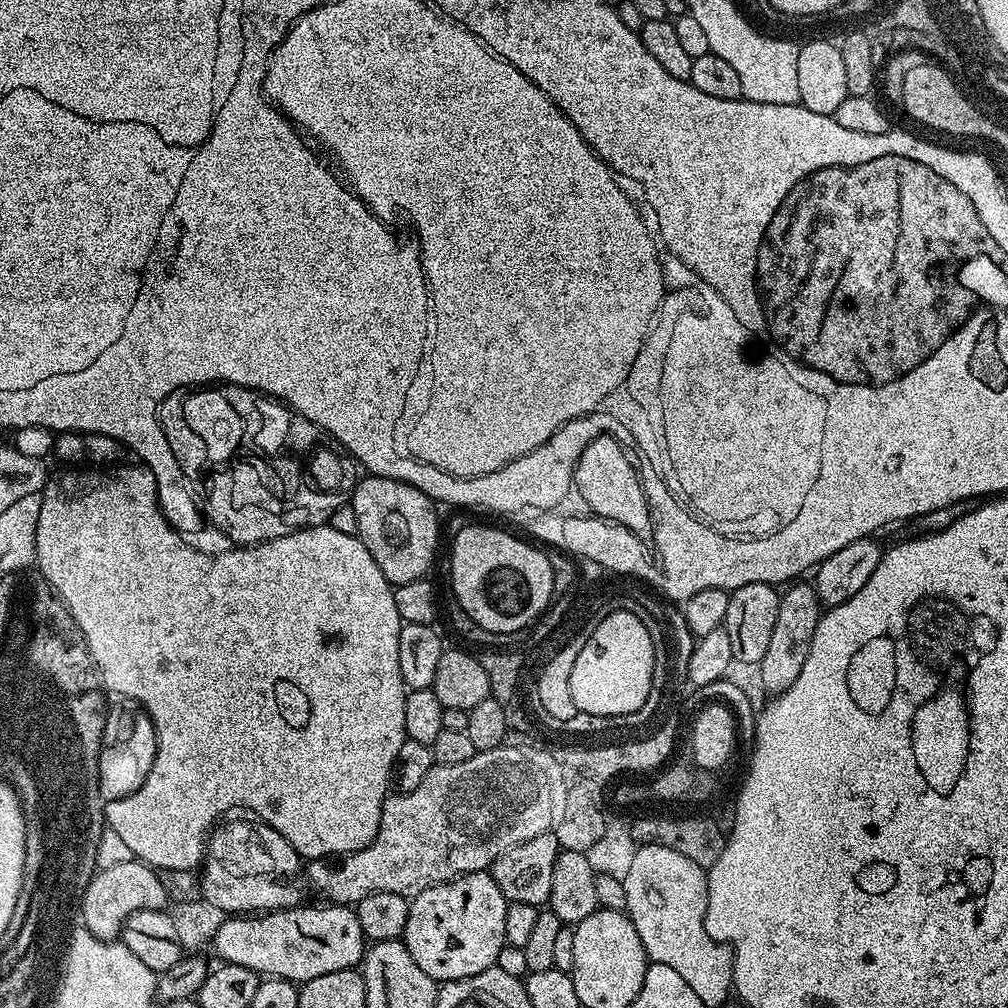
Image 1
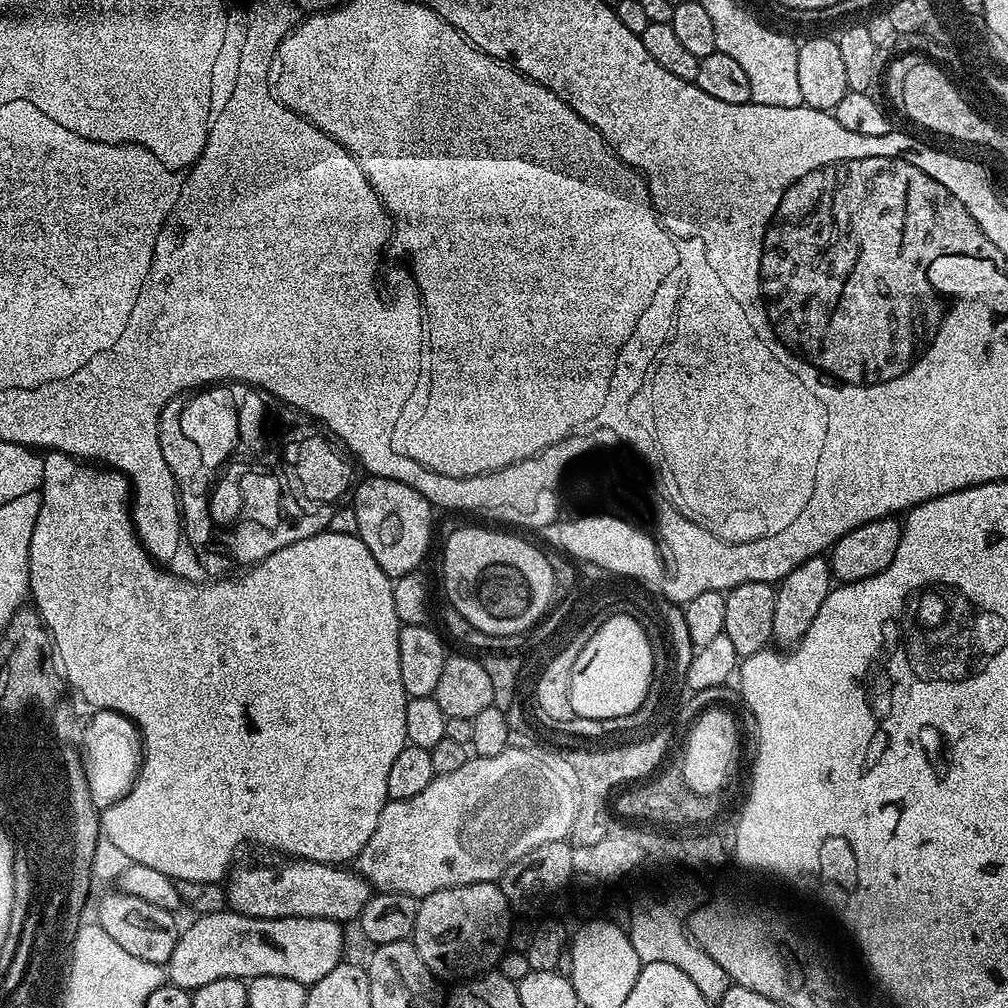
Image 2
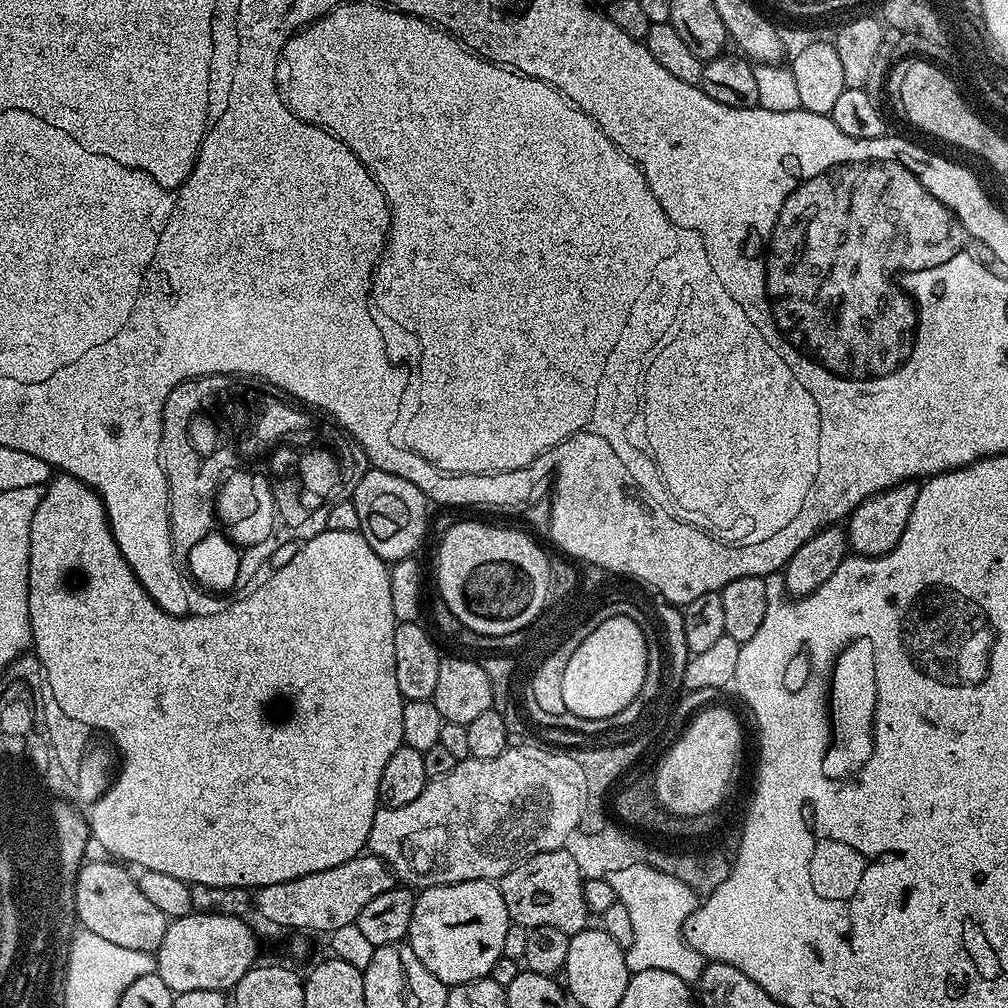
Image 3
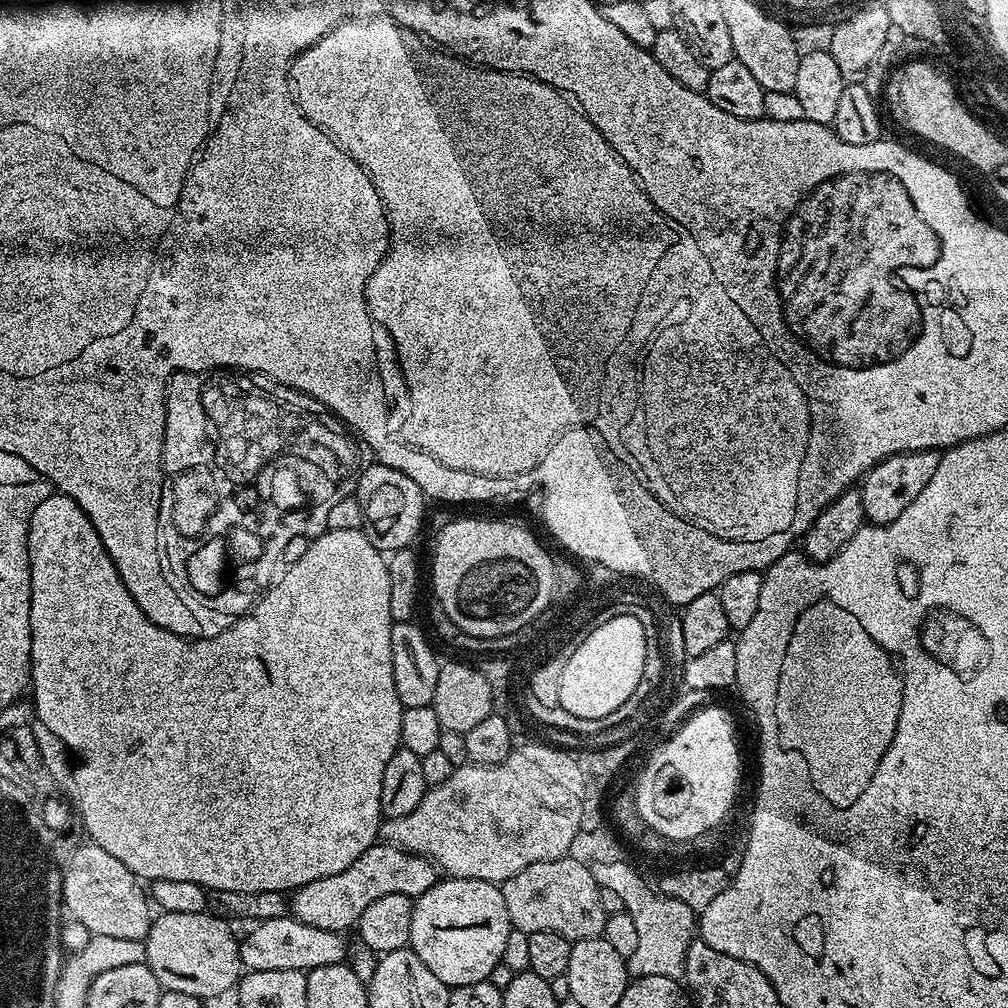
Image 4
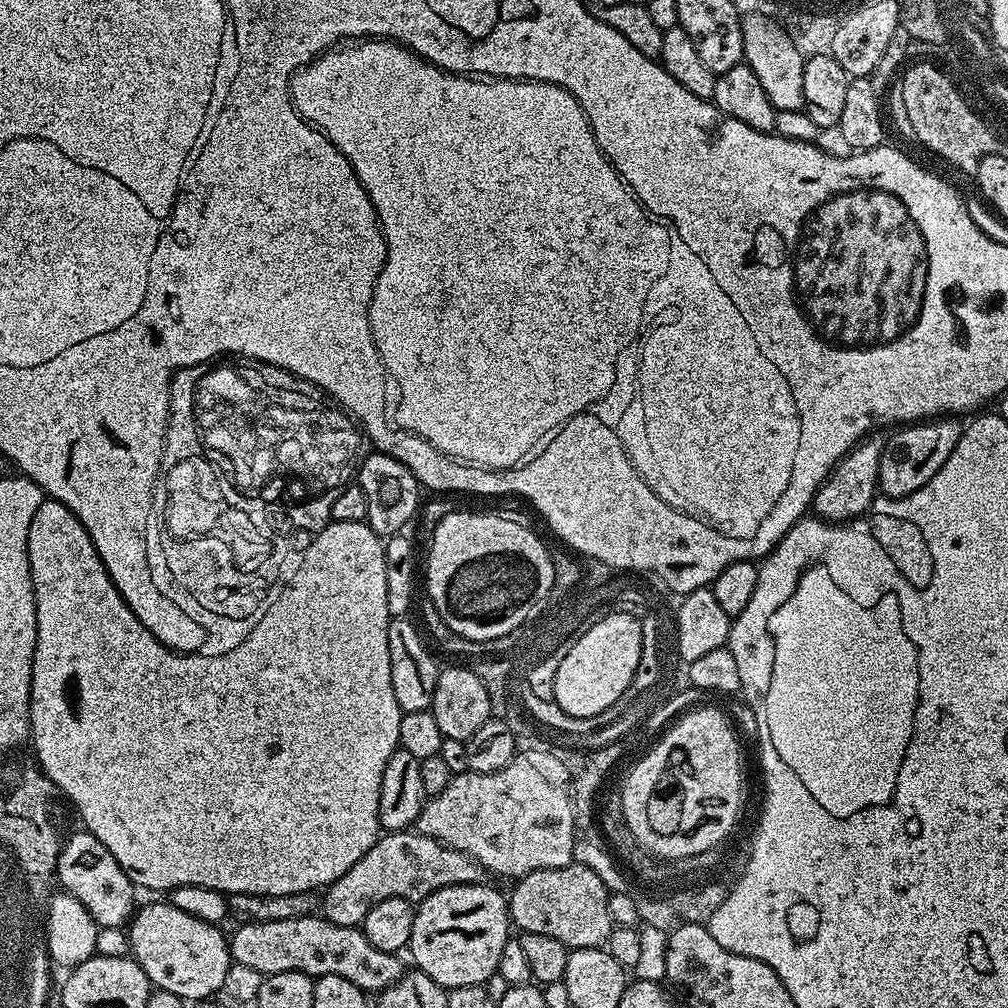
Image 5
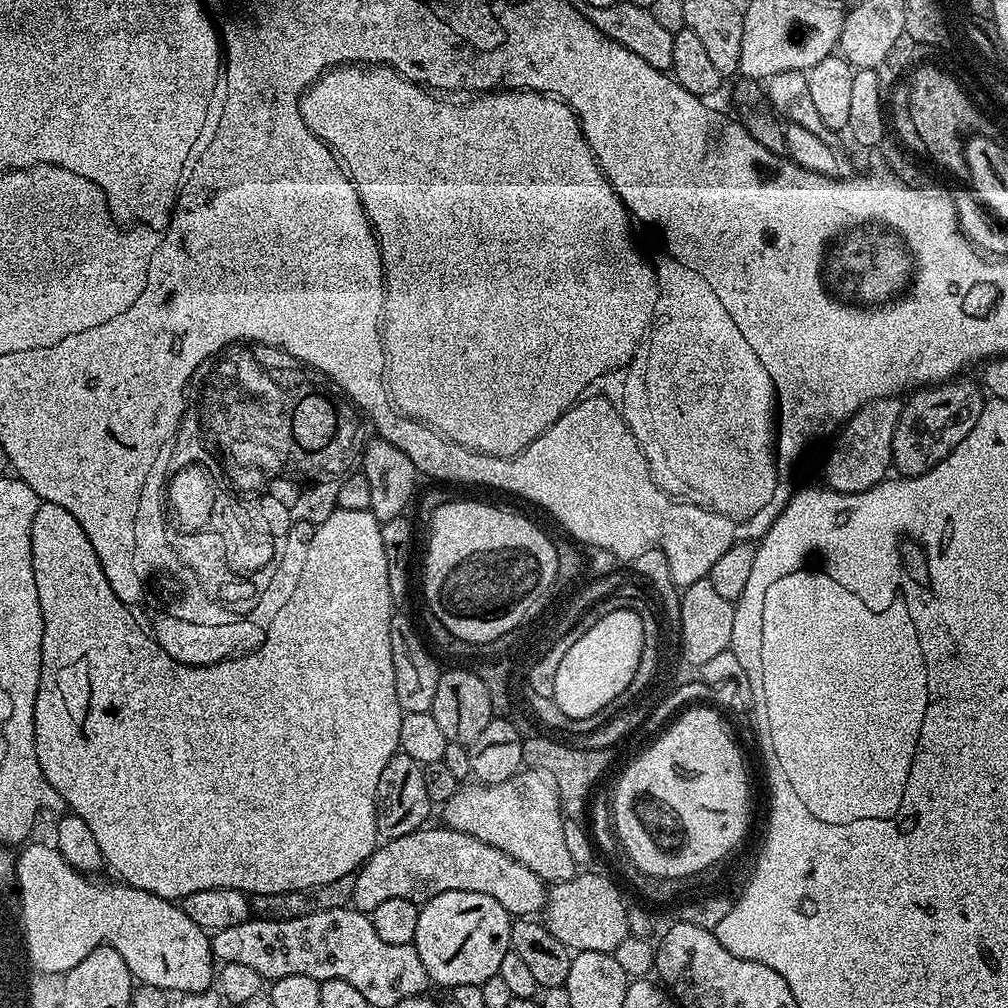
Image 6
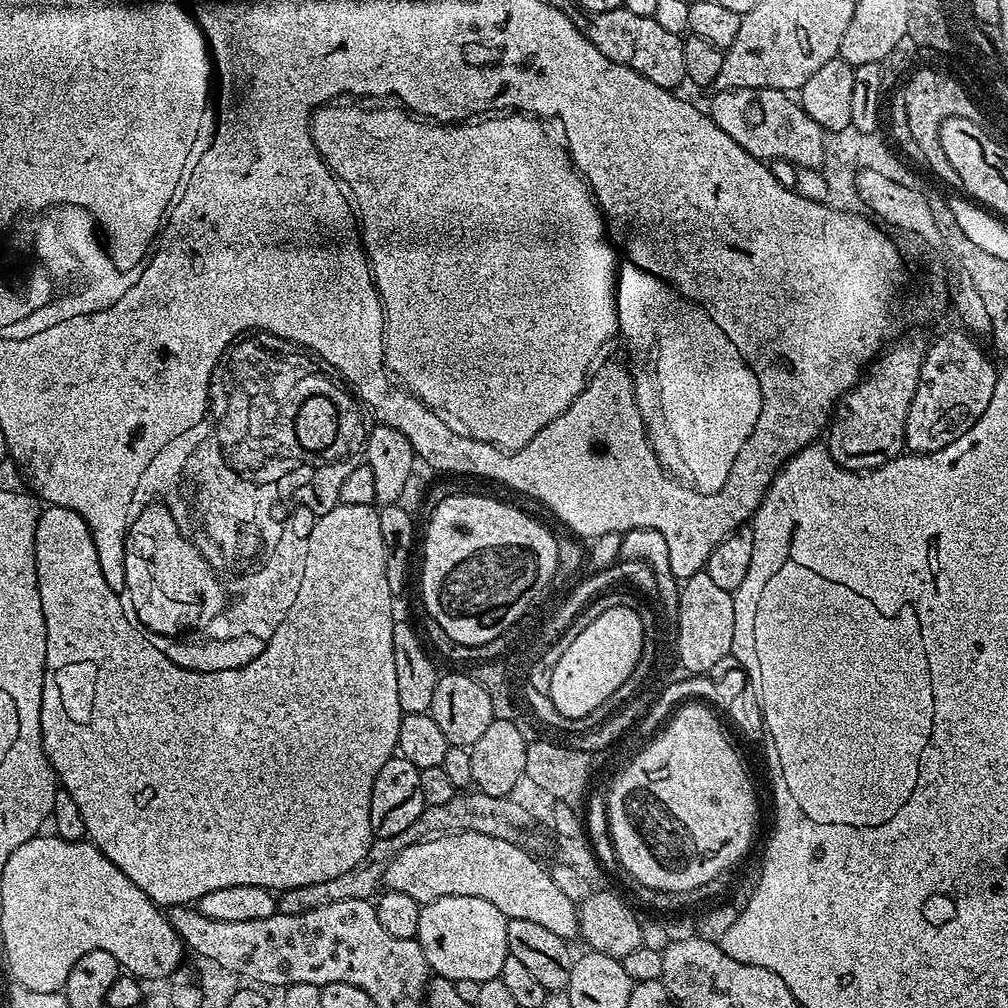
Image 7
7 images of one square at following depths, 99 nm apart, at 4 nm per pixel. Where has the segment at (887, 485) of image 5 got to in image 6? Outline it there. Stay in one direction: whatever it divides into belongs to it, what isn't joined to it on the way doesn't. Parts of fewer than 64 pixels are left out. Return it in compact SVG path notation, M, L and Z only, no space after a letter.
M964 379L924 386L907 397L908 404L906 400L900 409L898 426L894 426L892 443L892 468L900 471L897 473L901 477L921 476L934 470L934 466L938 466L958 442L967 440L970 430L974 430L974 422L978 422L982 414L986 396L980 393L978 385Z

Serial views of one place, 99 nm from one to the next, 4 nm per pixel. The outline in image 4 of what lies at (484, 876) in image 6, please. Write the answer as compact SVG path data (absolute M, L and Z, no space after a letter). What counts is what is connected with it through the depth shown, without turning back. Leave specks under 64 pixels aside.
M377 842L367 848L342 874L330 874L330 878L318 878L306 886L295 889L290 896L290 915L292 919L306 926L318 926L318 930L344 934L347 933L347 928L355 929L362 918L362 910L366 910L366 906L371 906L377 898L382 898L386 894L406 894L415 898L437 883L438 869L431 860L424 856L416 856L404 848L395 848L393 844Z

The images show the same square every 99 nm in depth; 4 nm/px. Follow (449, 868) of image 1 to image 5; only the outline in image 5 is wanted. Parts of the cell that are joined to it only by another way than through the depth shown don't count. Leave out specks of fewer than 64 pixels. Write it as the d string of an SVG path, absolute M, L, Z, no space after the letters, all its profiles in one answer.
M551 751L516 753L516 757L502 770L490 774L467 771L453 775L450 786L425 803L415 822L415 831L474 857L489 873L497 872L500 876L519 878L534 870L561 868L573 863L572 851L578 839L574 776L568 773L567 766L555 756L557 753Z

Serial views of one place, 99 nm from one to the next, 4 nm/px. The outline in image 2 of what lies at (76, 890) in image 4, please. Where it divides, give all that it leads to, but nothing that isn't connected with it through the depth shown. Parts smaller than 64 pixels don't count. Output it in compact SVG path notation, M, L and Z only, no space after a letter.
M113 890L101 898L96 922L122 950L144 962L164 966L167 965L170 954L174 954L178 935L176 918L173 913L162 910L162 906L153 906L151 902L142 902L142 898L134 898L125 892Z

